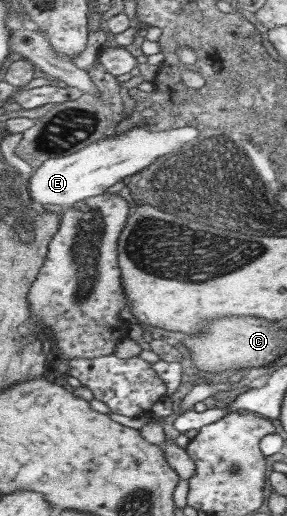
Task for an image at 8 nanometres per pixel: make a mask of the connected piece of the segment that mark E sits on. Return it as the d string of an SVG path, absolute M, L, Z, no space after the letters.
M130 128L124 133L113 133L86 148L78 148L74 153L48 159L35 169L30 176L30 200L37 204L58 204L65 209L81 200L102 194L110 186L120 182L126 176L133 177L140 168L148 168L156 160L156 156L164 156L176 152L176 148L184 148L184 144L196 138L194 128L176 128L152 132L151 128Z

